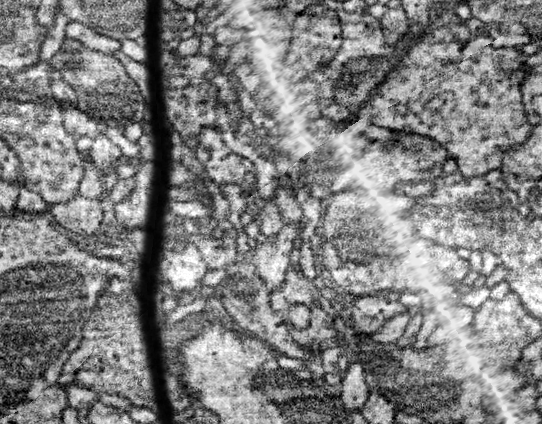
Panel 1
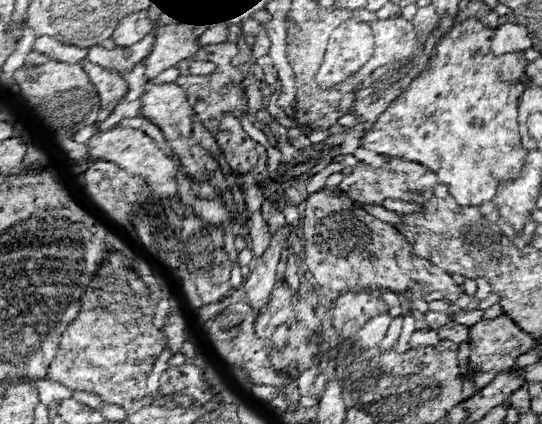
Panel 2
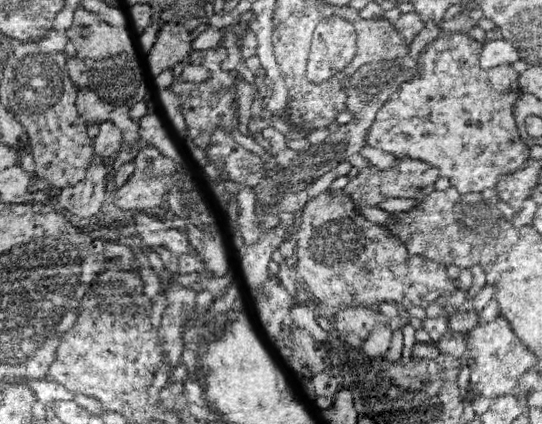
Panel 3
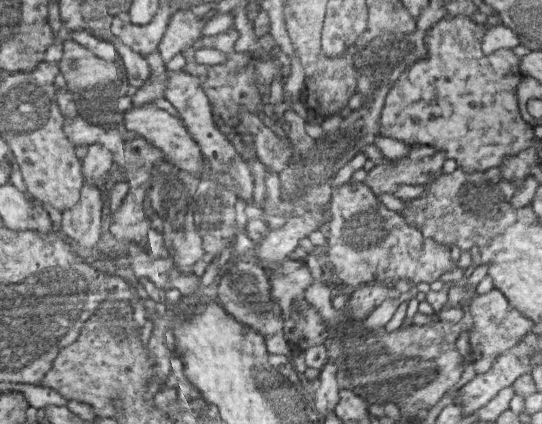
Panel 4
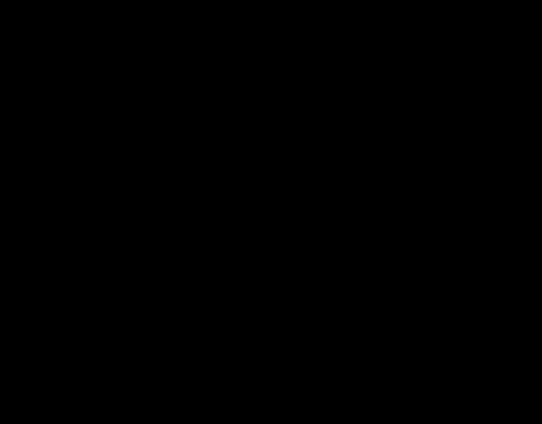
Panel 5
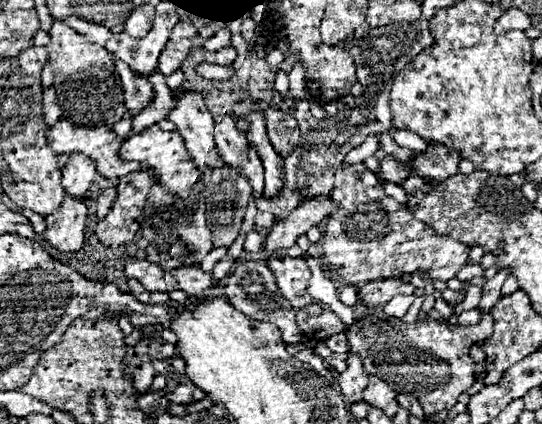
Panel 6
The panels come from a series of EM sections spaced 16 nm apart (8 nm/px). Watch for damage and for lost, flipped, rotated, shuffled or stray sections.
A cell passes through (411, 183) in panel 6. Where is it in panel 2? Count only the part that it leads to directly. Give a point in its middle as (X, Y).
(402, 207)

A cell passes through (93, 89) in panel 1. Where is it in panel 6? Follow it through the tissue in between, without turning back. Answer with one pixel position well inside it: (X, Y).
(86, 77)

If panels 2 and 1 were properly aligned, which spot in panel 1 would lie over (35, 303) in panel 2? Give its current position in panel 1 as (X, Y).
(36, 339)

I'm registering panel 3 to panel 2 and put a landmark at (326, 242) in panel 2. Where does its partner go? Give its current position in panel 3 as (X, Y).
(320, 253)

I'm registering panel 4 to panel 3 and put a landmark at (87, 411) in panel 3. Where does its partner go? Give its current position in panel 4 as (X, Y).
(80, 416)

